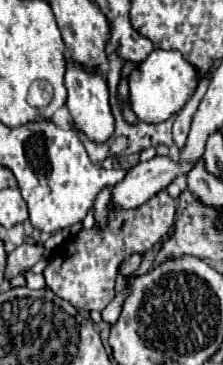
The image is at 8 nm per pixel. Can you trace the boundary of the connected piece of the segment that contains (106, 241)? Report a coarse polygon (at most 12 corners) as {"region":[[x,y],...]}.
{"region":[[177,199],[109,203],[105,227],[81,229],[57,253],[47,287],[79,311],[115,297],[123,259],[173,225]]}

